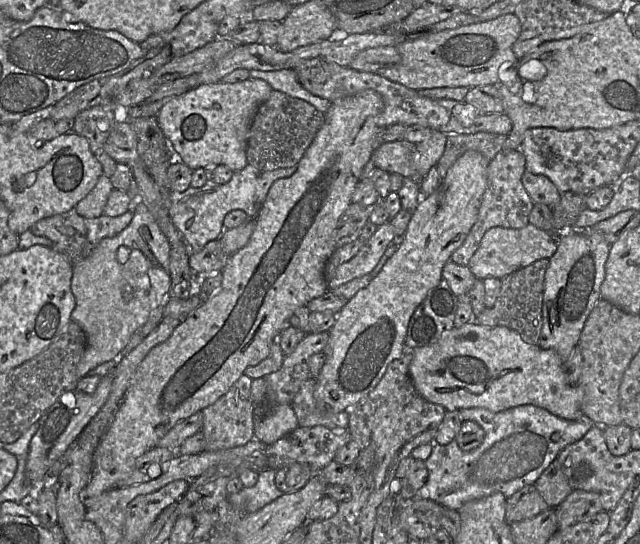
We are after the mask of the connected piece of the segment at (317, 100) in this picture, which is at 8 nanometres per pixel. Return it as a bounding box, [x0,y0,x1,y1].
[249,68,331,112]

